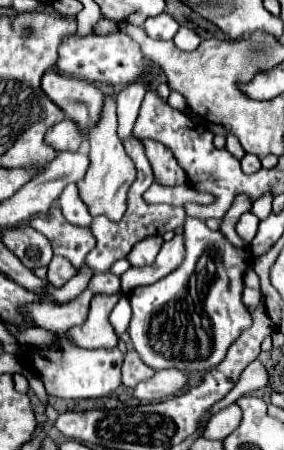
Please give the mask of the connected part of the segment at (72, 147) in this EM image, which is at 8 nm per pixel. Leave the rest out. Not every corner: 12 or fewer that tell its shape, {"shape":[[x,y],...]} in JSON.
{"shape":[[65,118],[45,140],[57,152],[77,152],[87,140],[73,120]]}

